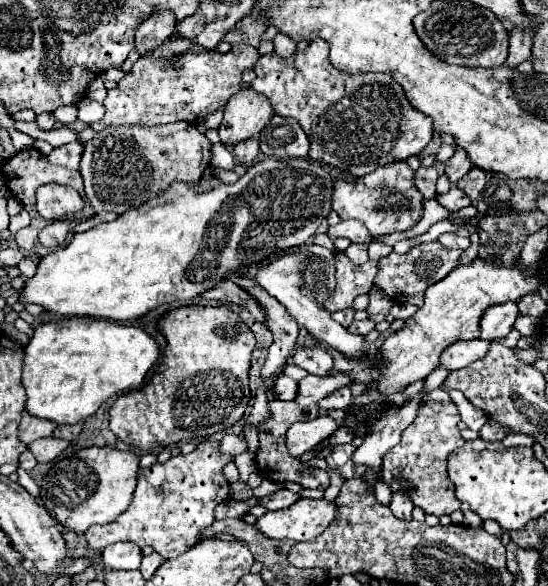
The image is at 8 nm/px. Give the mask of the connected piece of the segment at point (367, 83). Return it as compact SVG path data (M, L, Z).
M315 38L305 50L295 52L291 58L279 58L275 52L263 54L255 64L257 78L251 82L251 88L261 92L273 106L275 114L295 118L311 140L309 158L325 162L347 170L355 178L369 174L379 164L389 164L395 160L407 160L413 154L419 154L433 136L431 118L421 114L407 102L403 88L389 74L347 74L331 66L329 46L323 38Z

